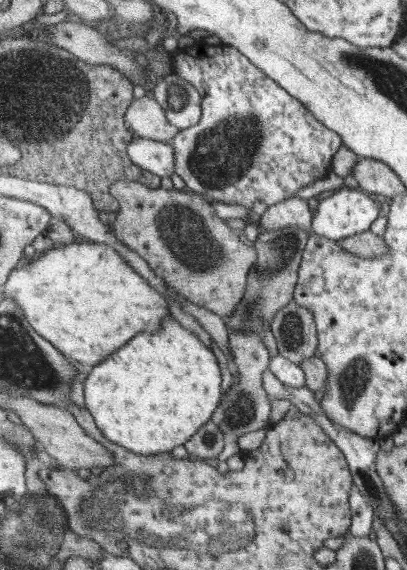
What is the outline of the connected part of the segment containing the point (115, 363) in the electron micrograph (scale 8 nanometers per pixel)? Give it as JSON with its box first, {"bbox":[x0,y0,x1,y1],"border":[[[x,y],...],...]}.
{"bbox":[83,316,224,456],"border":[[[171,316],[163,321],[163,327],[161,327],[157,333],[142,332],[141,335],[135,336],[130,343],[131,345],[125,345],[117,355],[111,355],[107,357],[103,363],[89,368],[89,374],[83,382],[84,401],[86,402],[88,410],[93,414],[97,423],[96,425],[102,430],[102,433],[106,435],[107,439],[111,439],[111,441],[117,443],[117,445],[122,445],[131,452],[146,456],[170,452],[173,451],[175,447],[179,447],[179,445],[184,446],[201,428],[212,420],[224,396],[224,394],[221,393],[221,381],[223,381],[221,369],[219,369],[219,363],[211,347],[208,349],[195,333],[181,327]]]}

